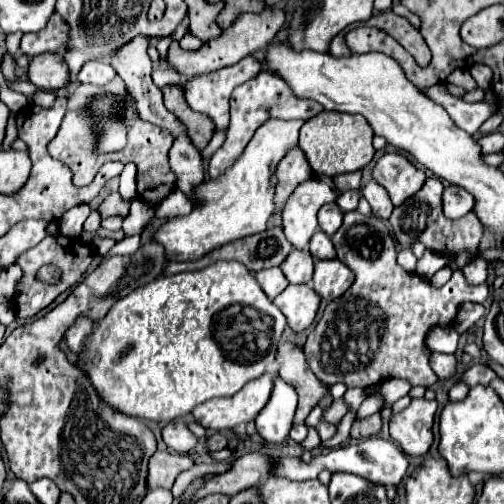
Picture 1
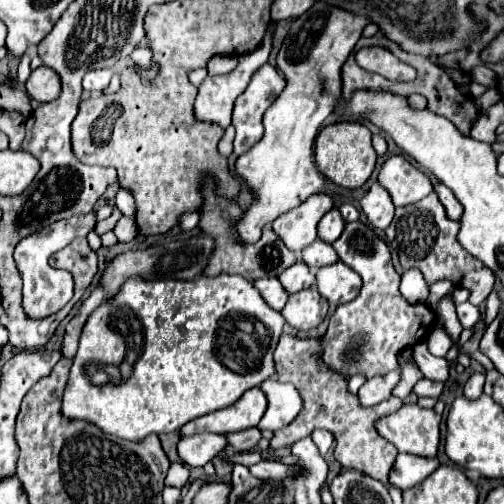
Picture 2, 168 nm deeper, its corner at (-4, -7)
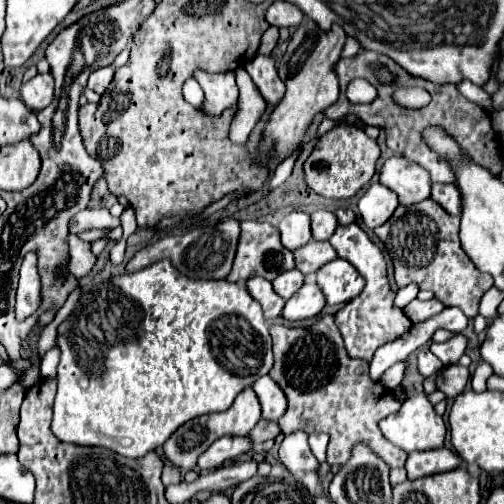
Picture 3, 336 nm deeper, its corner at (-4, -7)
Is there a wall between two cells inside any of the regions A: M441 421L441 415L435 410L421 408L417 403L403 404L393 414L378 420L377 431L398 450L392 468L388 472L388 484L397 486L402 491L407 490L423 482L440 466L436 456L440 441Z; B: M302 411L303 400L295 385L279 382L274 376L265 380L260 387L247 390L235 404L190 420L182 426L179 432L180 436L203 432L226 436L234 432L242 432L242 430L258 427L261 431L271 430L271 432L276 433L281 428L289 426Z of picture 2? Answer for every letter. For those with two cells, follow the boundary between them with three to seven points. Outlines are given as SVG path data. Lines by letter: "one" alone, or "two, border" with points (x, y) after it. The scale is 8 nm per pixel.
A: two, border (398, 453), (405, 452), (412, 455), (436, 457)
B: two, border (260, 386), (267, 402), (266, 409), (258, 422), (258, 426)

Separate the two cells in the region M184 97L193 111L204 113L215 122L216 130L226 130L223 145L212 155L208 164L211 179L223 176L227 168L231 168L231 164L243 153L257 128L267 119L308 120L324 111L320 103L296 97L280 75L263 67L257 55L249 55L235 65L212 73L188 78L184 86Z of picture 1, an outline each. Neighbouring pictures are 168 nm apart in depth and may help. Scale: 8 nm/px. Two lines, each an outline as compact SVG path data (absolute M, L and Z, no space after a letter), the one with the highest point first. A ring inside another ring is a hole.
M257 55L244 57L229 67L223 67L212 73L188 78L184 86L184 97L193 111L204 113L215 122L216 130L227 130L230 122L230 98L238 85L253 79L262 71L263 65Z
M264 66L262 71L253 79L238 85L231 94L230 122L226 130L226 139L210 158L208 164L209 177L215 179L223 176L223 173L227 172L227 168L231 168L231 164L243 153L257 128L261 127L267 119L308 120L315 115L319 115L322 111L324 109L320 103L316 103L312 99L296 97L291 87L280 75L276 75Z

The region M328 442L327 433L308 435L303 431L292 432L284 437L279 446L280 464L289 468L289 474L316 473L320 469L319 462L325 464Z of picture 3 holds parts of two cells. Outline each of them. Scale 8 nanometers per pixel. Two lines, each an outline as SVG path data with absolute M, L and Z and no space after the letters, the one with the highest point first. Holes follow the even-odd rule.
M303 431L286 435L279 446L278 454L281 466L285 464L289 468L289 474L316 473L320 469L319 461L311 451L308 434Z
M312 433L308 435L308 441L313 451L313 455L321 464L325 464L325 450L329 442L329 436L327 433Z

